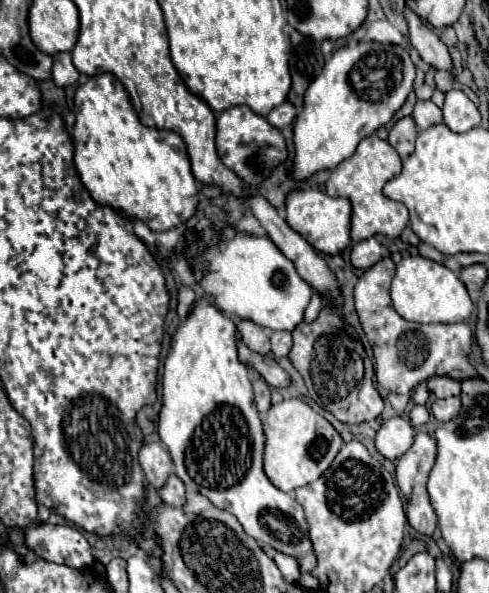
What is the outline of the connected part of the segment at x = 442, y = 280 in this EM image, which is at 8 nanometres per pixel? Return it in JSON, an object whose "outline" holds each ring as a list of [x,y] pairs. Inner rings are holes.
{"outline":[[[408,256],[396,266],[392,280],[392,302],[396,312],[412,322],[464,322],[472,316],[472,300],[462,280],[444,264],[424,256]]]}

